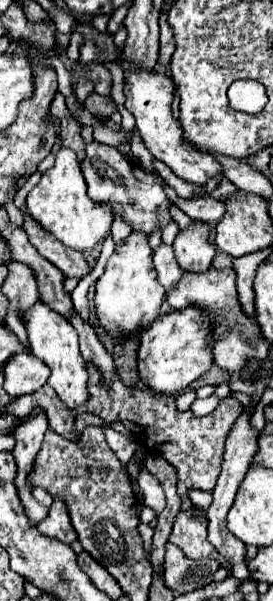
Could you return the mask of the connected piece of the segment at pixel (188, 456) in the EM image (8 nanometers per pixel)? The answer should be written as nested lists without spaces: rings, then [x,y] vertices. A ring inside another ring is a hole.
[[[87,364],[89,370],[89,394],[91,398],[75,408],[75,414],[81,412],[91,412],[91,414],[101,414],[105,410],[105,422],[115,422],[115,420],[131,420],[135,424],[145,426],[145,440],[157,448],[157,452],[167,458],[175,468],[179,476],[179,496],[183,500],[181,510],[191,508],[191,500],[187,496],[189,488],[201,488],[201,490],[213,490],[217,482],[217,474],[221,472],[221,458],[225,450],[225,438],[229,436],[229,428],[233,428],[233,422],[241,416],[243,406],[235,398],[225,398],[219,402],[219,406],[213,410],[213,414],[195,418],[191,412],[179,412],[175,408],[175,398],[165,396],[165,394],[153,394],[149,390],[137,390],[137,388],[127,388],[119,380],[119,376],[113,378],[111,388],[105,390],[101,386],[101,376],[97,370]]]

